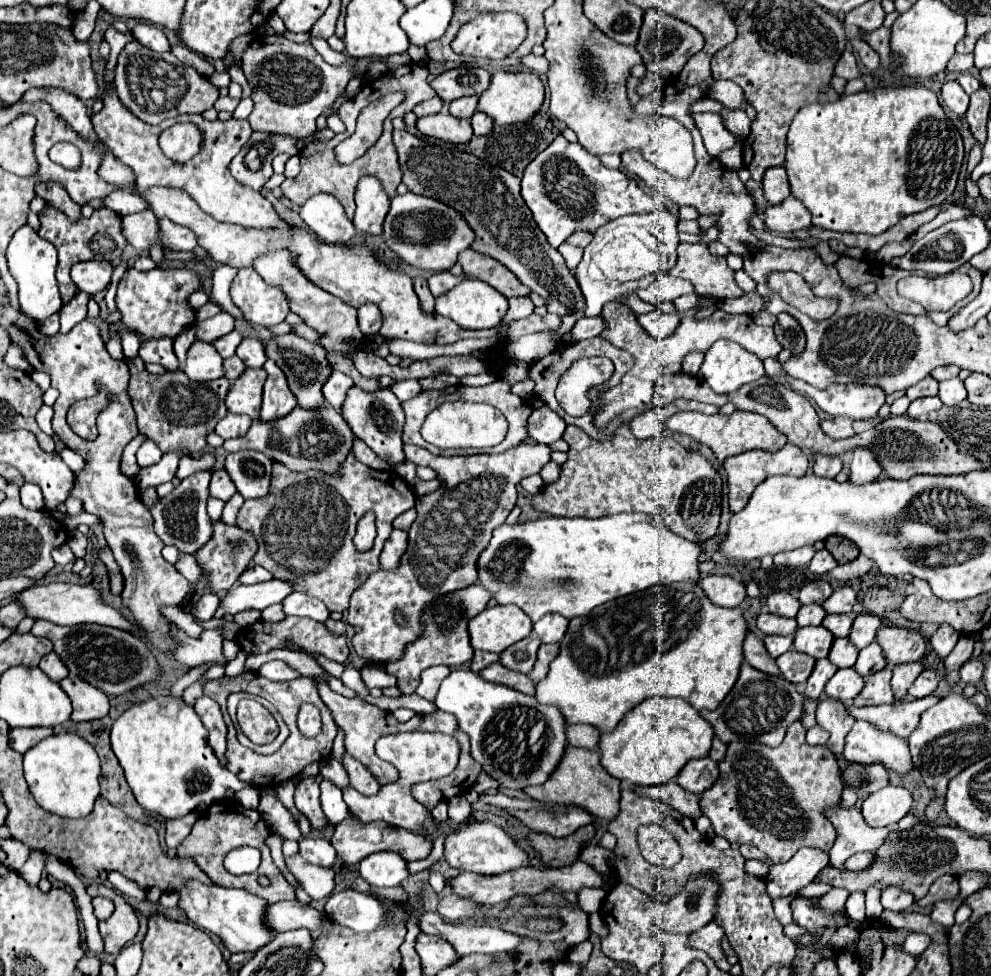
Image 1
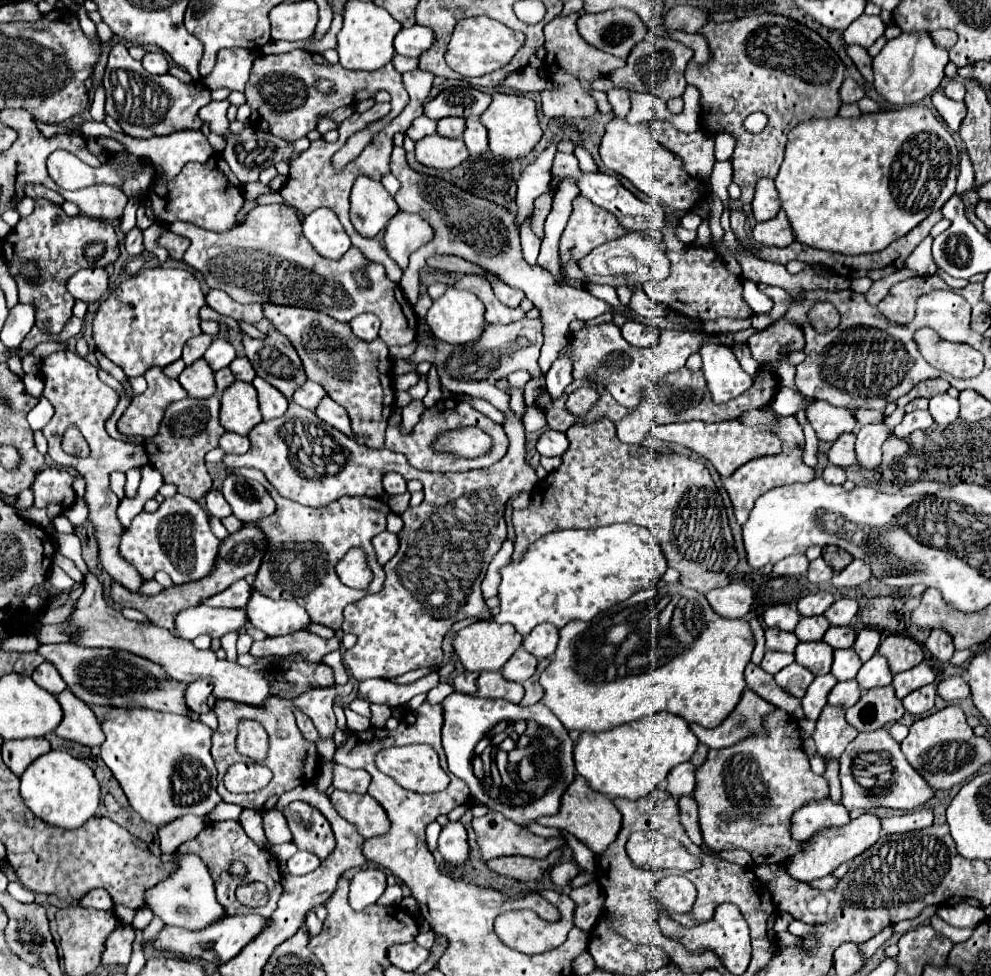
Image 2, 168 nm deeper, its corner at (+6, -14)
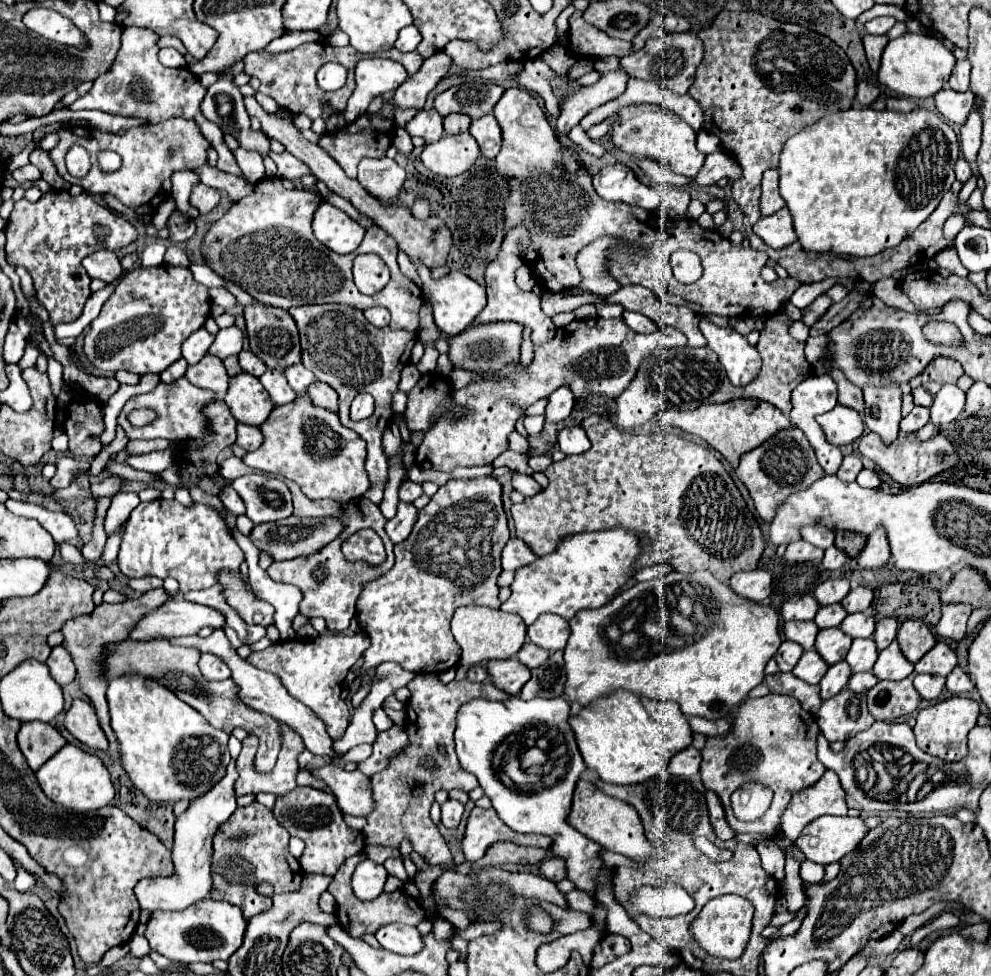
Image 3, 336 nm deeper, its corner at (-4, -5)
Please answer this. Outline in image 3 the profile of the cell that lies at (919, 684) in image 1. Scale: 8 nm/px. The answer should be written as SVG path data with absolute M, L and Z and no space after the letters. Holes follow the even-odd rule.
M918 674L914 676L914 686L922 700L936 700L944 690L944 678L930 676L930 674Z

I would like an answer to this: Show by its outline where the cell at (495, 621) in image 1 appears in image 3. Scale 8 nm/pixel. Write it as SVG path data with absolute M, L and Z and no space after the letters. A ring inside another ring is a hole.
M462 606L454 612L452 634L462 648L462 666L472 666L488 660L506 660L512 658L526 640L526 624L520 616L508 614L502 610L492 610L484 606Z

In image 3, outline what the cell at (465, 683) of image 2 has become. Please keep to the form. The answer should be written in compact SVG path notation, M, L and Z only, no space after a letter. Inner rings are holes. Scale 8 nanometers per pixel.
M476 664L476 666L470 666L468 668L468 676L466 676L470 682L484 682L488 678L488 672L486 672L486 666L484 664Z

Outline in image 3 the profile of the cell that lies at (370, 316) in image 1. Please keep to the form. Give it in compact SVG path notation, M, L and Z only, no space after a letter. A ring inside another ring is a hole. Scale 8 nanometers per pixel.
M368 308L368 310L364 310L364 316L372 326L378 326L378 328L386 326L384 324L384 308Z

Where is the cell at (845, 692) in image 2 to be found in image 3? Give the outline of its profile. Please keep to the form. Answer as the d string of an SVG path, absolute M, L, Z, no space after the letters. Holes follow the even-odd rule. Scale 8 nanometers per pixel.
M858 672L858 674L852 674L850 682L848 682L848 690L852 692L868 692L878 680L874 678L872 672Z

